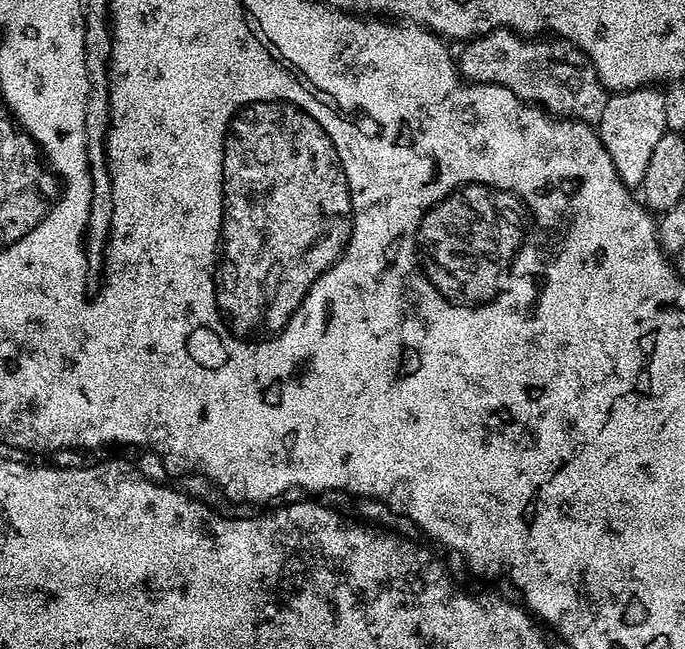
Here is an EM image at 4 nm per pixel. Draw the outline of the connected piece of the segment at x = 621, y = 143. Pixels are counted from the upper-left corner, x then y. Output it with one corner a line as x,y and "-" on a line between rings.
645,86
609,95
606,110
602,110
598,131
606,154
610,154
610,162
614,162
618,178
622,178
627,188
635,189
643,185
654,145
668,131
663,91
656,86

